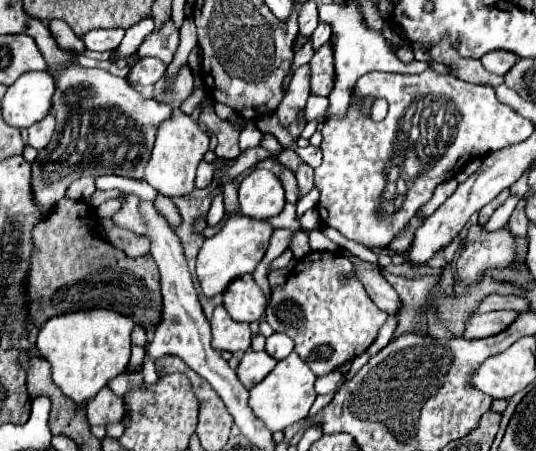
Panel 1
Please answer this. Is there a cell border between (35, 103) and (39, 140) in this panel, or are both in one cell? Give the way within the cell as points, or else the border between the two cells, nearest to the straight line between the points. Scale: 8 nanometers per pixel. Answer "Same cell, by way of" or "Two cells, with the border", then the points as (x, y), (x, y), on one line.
Two cells, with the border (28, 129), (30, 128), (30, 126), (36, 124), (36, 122), (40, 122), (40, 120), (43, 120), (46, 116), (49, 116), (49, 113), (52, 112)

